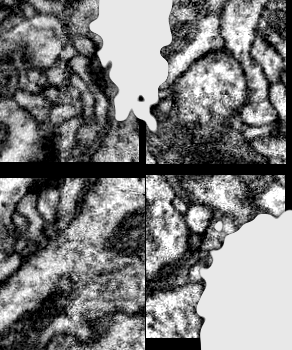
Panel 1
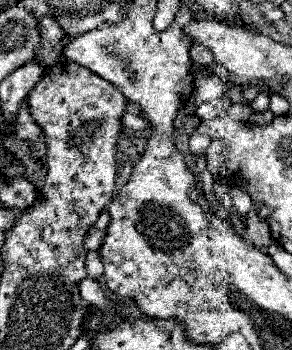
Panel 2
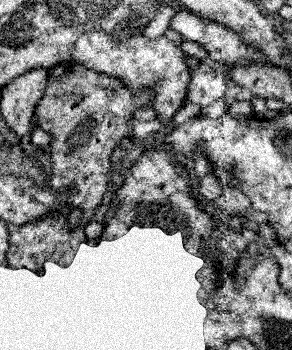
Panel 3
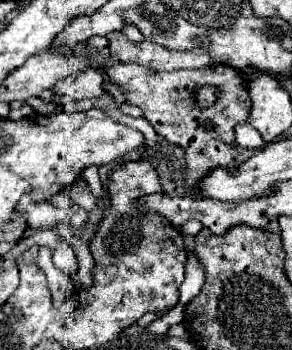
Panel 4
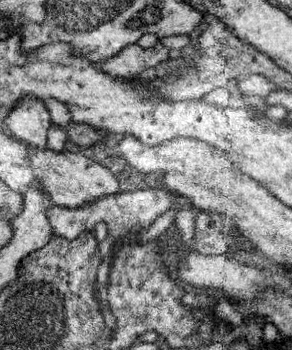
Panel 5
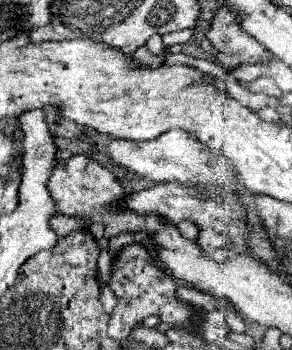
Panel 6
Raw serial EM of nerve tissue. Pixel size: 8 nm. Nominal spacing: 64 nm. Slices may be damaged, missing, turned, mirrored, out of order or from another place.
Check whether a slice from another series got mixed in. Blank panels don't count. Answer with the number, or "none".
none

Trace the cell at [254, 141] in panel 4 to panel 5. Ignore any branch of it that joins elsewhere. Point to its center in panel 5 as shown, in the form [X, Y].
[57, 137]

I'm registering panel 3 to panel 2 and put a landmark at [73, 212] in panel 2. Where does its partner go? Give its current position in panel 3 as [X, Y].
[69, 215]

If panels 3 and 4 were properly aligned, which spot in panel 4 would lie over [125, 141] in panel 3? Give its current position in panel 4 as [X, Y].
[163, 139]

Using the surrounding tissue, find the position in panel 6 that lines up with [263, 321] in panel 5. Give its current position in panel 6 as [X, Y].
[266, 326]

